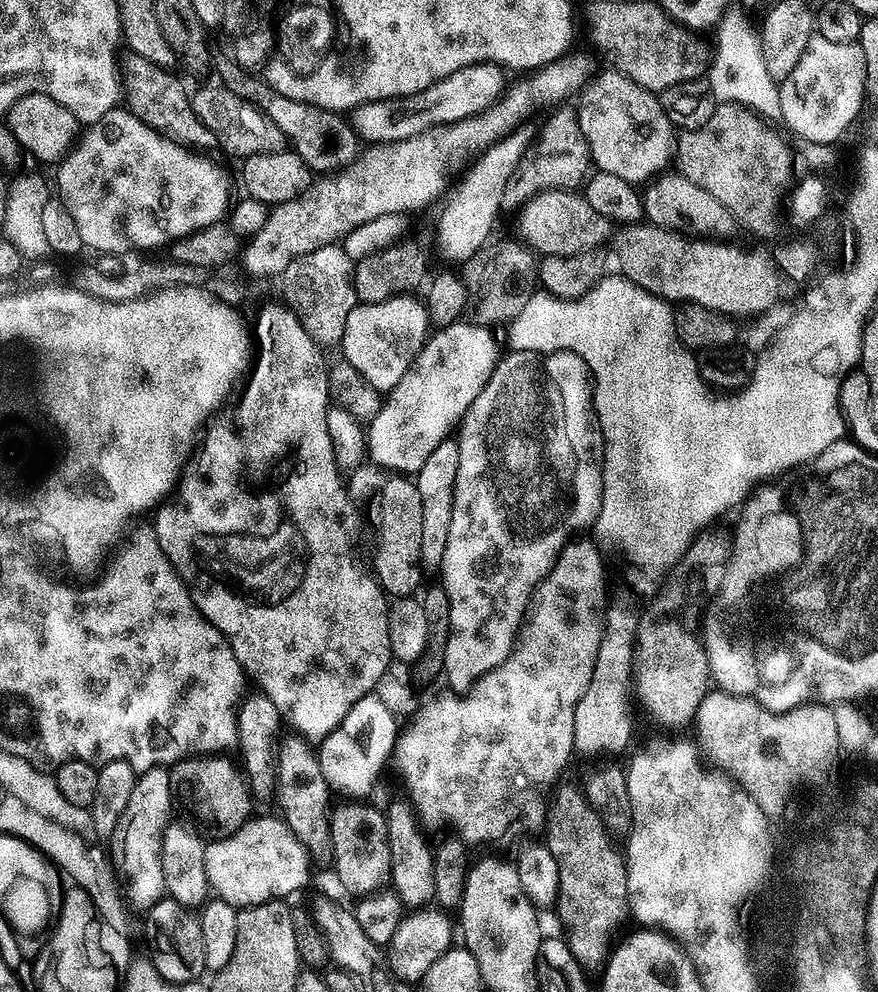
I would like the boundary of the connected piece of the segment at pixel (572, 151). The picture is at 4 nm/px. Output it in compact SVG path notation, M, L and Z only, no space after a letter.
M575 111L556 112L539 131L527 154L506 184L504 204L527 205L540 192L576 190L585 183L590 172L588 143L576 121Z

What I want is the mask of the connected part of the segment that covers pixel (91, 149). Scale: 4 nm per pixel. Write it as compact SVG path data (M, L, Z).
M117 110L111 112L106 116L104 120L101 120L100 123L91 125L91 127L87 129L87 132L83 135L83 138L79 141L79 144L72 150L72 152L70 152L68 156L66 156L64 160L59 163L59 166L55 169L55 171L57 170L56 184L54 180L54 188L55 191L58 193L58 199L66 206L66 210L70 210L70 218L74 218L74 223L78 226L78 234L82 238L82 242L84 243L85 249L91 250L91 248L93 248L93 250L96 252L102 252L100 254L119 254L118 252L144 252L147 250L147 248L158 248L162 244L164 244L164 246L170 246L175 240L182 239L183 236L189 236L190 234L194 234L198 230L208 228L212 224L219 224L225 219L226 213L229 211L230 208L230 199L228 200L228 186L220 178L219 174L216 173L210 165L203 164L203 162L200 161L198 157L191 156L191 154L188 153L191 151L189 151L187 147L175 144L172 140L165 139L164 136L160 135L160 133L158 132L155 132L155 130L152 129L150 126L146 126L146 122L142 122L140 119L138 119L136 115L133 114L133 112L127 110Z

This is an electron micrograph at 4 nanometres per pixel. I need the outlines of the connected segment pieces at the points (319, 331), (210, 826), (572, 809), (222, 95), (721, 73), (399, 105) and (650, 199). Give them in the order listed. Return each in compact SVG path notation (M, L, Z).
M339 243L327 244L310 254L302 254L302 258L294 258L294 262L290 262L290 266L286 266L282 277L285 296L283 299L302 322L306 334L310 334L310 338L314 338L321 346L339 345L346 330L346 318L350 318L350 310L354 310L357 306L356 291L352 285L353 267L354 261L344 253L343 247Z
M193 754L176 761L170 768L170 782L177 801L188 807L191 819L211 839L221 840L234 834L254 815L254 797L244 773L235 759L227 760L224 754Z
M563 784L551 793L542 829L543 843L547 844L550 854L554 854L558 866L554 911L560 915L560 924L564 927L562 940L573 959L584 970L599 969L608 957L612 931L630 916L628 865L625 857L612 849L613 837L588 805L583 791L577 785L575 788L572 784Z
M215 86L216 88L200 88L190 96L190 107L197 119L201 121L212 133L213 141L224 152L232 156L243 158L262 154L263 152L283 152L286 148L286 141L282 130L270 122L264 113L250 102L238 98L229 88Z
M731 14L721 17L716 34L716 54L706 68L706 79L717 103L738 104L743 106L763 121L780 120L781 94L779 83L770 78L766 70L764 56L760 54L760 42L751 30Z
M475 64L462 70L454 70L446 78L426 86L418 94L395 96L389 100L375 100L359 104L351 109L350 123L356 129L361 141L373 144L393 144L406 138L423 136L446 124L456 124L459 120L469 120L480 112L493 107L504 96L505 69L499 64Z
M668 170L657 175L643 189L642 195L647 223L658 228L669 228L671 232L692 233L700 238L728 238L731 237L732 228L737 227L730 210L726 210L726 206L722 206L722 202L718 202L714 194L706 194L702 186L694 186L694 182L681 176L679 171Z

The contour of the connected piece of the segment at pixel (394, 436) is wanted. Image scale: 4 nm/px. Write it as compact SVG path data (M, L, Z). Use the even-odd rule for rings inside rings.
M457 322L449 328L433 331L424 349L416 356L412 367L402 374L402 382L394 386L392 391L383 397L378 414L367 425L369 461L373 460L380 468L385 468L388 474L414 474L422 470L426 458L444 440L453 435L454 429L468 413L468 407L478 398L478 394L486 386L490 374L496 368L496 361L501 359L502 352L496 349L493 329L475 322Z

